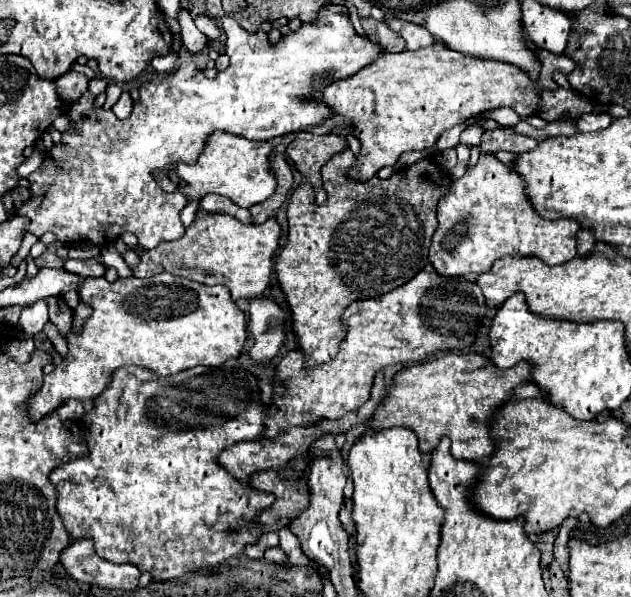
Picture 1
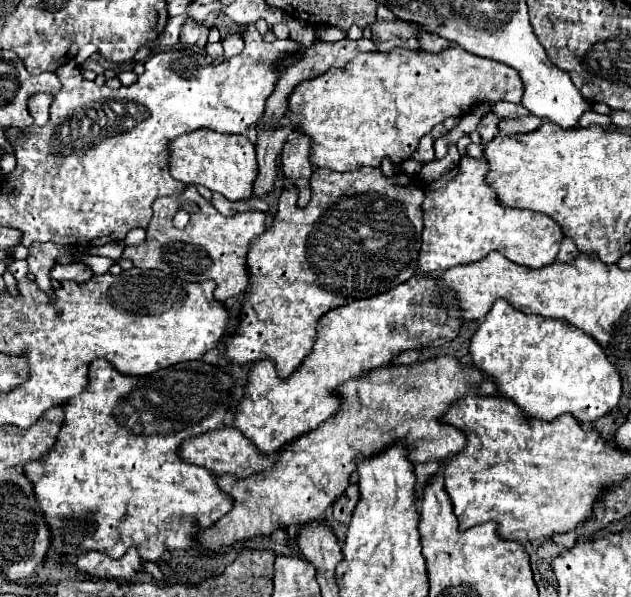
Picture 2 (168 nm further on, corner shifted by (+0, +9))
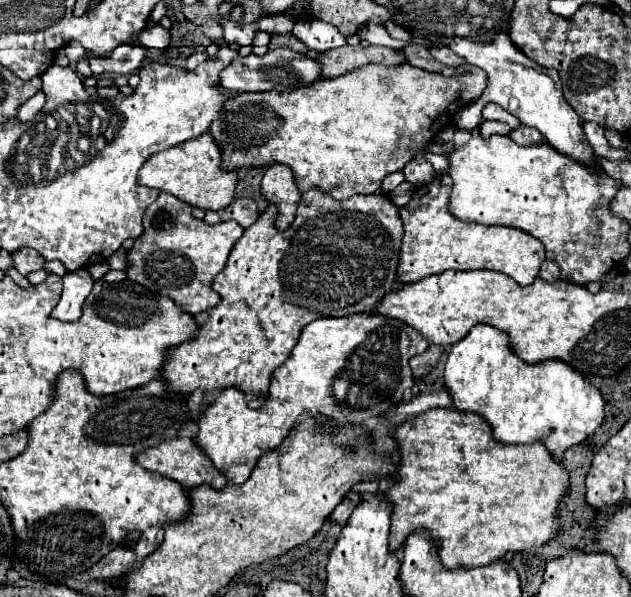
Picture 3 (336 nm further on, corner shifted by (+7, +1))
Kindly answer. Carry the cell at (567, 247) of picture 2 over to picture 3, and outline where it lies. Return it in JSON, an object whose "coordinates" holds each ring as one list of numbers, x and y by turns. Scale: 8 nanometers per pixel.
{"coordinates":[[545,259,541,265,539,277,543,277,545,281,557,281,561,277,561,269,557,267,557,263,553,259]]}

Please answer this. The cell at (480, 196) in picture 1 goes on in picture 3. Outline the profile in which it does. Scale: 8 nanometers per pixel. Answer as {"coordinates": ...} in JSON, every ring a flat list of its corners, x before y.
{"coordinates":[[437,175,431,183,417,187,413,199,399,209,405,227,401,263,397,271,399,281,415,283,447,269,493,269,509,275,519,285,529,285,539,275,545,259,543,243,515,227,479,225,453,217,449,213,451,189,453,179,449,175]]}

